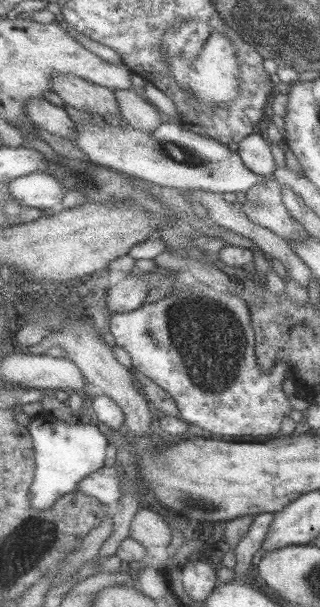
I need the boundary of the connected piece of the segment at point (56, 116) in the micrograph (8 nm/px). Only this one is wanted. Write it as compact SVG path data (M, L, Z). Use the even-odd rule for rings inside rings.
M31 98L26 101L24 112L32 124L72 141L77 123L69 118L63 106L57 106L45 98Z

